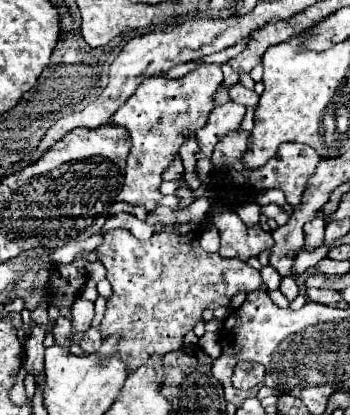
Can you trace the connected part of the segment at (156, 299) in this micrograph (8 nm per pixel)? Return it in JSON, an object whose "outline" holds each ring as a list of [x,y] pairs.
{"outline":[[[192,223],[162,225],[158,235],[152,235],[152,239],[144,243],[122,229],[114,229],[104,235],[104,245],[98,247],[98,253],[100,263],[106,267],[106,279],[112,285],[112,295],[106,299],[106,313],[98,331],[102,339],[106,339],[106,335],[118,335],[118,355],[122,355],[128,373],[136,371],[140,365],[146,365],[146,359],[164,357],[168,351],[182,347],[184,335],[202,321],[204,309],[228,307],[230,299],[240,291],[266,291],[260,271],[239,259],[220,259],[219,253],[208,253],[200,249],[200,235],[202,227]]]}

